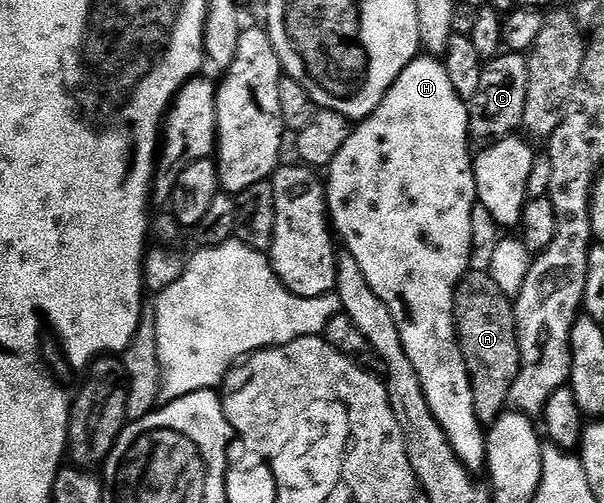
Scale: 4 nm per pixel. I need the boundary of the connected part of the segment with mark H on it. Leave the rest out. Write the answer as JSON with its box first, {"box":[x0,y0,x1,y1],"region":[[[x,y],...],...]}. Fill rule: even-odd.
{"box":[325,54,487,474],"region":[[[420,54],[409,62],[409,66],[405,66],[405,70],[401,70],[397,82],[393,82],[393,86],[387,91],[381,102],[381,106],[377,106],[377,110],[373,110],[373,114],[369,114],[352,127],[349,142],[345,142],[345,146],[341,146],[341,151],[337,153],[337,158],[333,158],[329,169],[331,177],[328,175],[325,183],[327,210],[342,247],[349,254],[353,254],[353,258],[357,258],[357,266],[361,266],[361,274],[365,274],[365,282],[369,282],[369,286],[373,286],[373,294],[377,294],[377,298],[381,298],[381,302],[385,302],[385,306],[393,314],[393,322],[397,322],[397,334],[401,334],[401,346],[405,346],[405,354],[409,354],[409,362],[413,362],[413,370],[417,370],[417,378],[421,382],[425,402],[429,402],[429,410],[433,414],[433,418],[437,418],[441,430],[445,430],[457,458],[461,458],[463,465],[472,474],[479,474],[487,466],[487,433],[485,425],[477,418],[471,379],[467,373],[467,359],[459,348],[459,338],[455,331],[455,291],[472,267],[471,219],[477,203],[475,166],[470,136],[471,114],[468,101],[461,99],[457,90],[453,90],[453,81],[449,78],[449,70],[445,70],[442,59],[430,54]]]}

